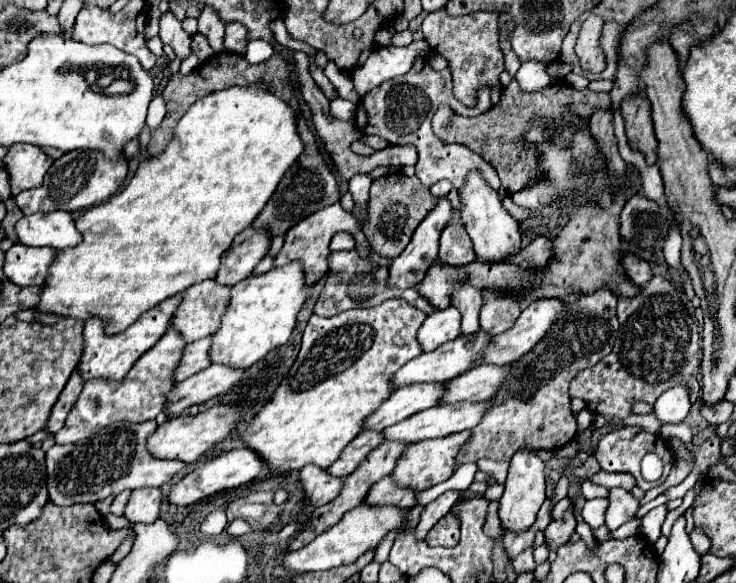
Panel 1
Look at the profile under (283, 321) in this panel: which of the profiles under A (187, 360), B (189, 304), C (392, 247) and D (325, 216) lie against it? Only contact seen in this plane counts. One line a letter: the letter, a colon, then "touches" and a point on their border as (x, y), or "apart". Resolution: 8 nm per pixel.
A: touches (209, 350)
B: touches (223, 313)
C: apart
D: touches (302, 270)

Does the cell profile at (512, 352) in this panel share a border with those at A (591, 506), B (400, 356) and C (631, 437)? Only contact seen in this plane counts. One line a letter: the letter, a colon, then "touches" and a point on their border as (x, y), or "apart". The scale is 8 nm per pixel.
A: apart
B: apart
C: apart

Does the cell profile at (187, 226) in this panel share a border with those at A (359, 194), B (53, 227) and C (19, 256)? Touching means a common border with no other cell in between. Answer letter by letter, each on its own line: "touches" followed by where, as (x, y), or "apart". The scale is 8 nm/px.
A: apart
B: touches (78, 242)
C: touches (49, 268)

